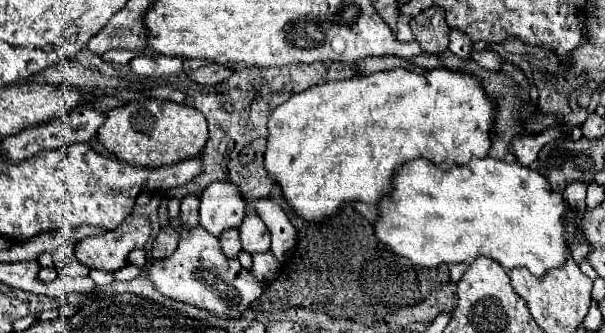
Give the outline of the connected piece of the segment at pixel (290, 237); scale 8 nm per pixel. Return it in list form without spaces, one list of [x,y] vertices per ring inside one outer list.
[[[256,199],[254,201],[256,213],[264,219],[266,227],[272,233],[272,247],[270,251],[276,255],[278,261],[286,259],[286,253],[292,251],[298,243],[298,233],[286,213],[276,205],[272,199]]]

